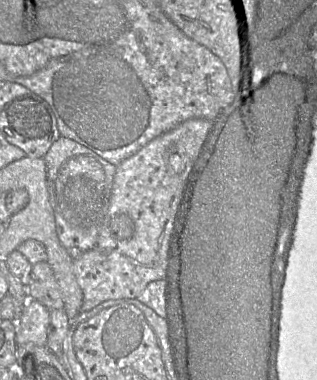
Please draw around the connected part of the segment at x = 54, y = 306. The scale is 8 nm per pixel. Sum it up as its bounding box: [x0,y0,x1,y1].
[27,261,64,311]

